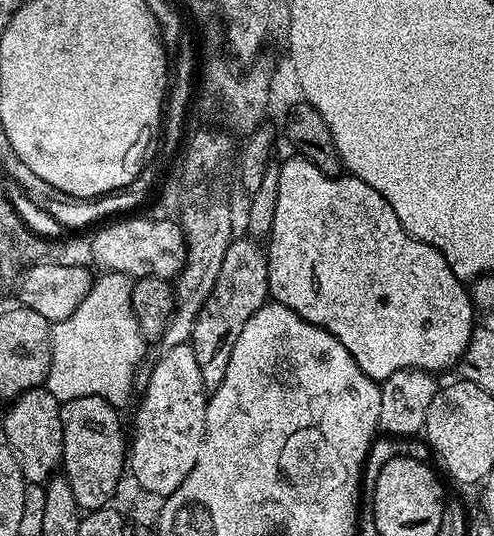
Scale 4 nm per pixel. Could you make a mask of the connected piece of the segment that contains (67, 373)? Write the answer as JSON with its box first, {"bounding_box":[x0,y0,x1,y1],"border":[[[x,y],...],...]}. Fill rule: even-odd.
{"bounding_box":[44,272,146,408],"border":[[[119,272],[103,273],[93,281],[89,294],[72,316],[51,325],[50,368],[44,387],[60,404],[72,398],[96,396],[122,408],[129,400],[146,346],[132,310],[134,281]]]}

